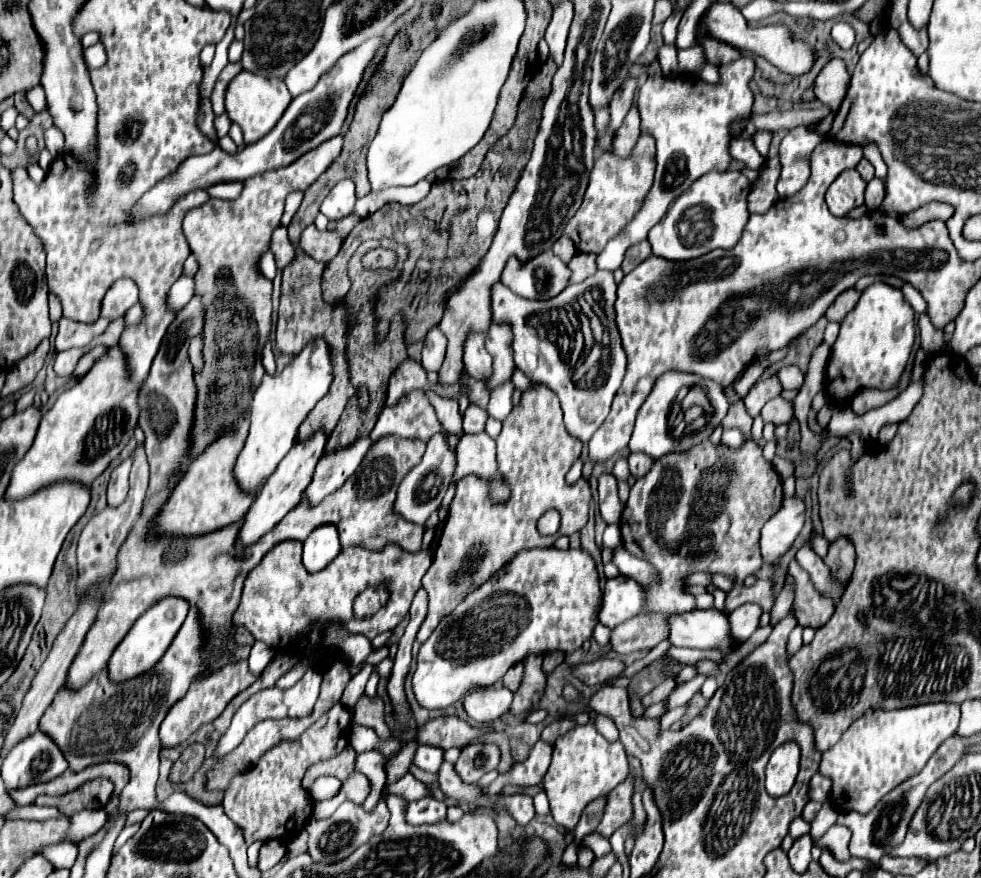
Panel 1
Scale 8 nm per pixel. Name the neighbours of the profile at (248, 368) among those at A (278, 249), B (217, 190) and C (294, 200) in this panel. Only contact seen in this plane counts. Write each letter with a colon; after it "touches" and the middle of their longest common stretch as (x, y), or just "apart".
A: touches (270, 237)
B: touches (229, 199)
C: touches (284, 202)

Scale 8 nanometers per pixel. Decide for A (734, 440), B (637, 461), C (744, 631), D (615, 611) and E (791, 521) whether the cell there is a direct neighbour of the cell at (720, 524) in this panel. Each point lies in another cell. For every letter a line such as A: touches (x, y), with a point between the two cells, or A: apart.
A: touches (731, 448)
B: touches (649, 469)
C: touches (745, 603)
D: touches (637, 615)
E: touches (762, 528)

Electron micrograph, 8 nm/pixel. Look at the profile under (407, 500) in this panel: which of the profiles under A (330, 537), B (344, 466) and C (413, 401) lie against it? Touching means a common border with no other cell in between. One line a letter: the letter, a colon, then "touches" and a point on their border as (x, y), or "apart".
A: apart
B: apart
C: touches (434, 433)

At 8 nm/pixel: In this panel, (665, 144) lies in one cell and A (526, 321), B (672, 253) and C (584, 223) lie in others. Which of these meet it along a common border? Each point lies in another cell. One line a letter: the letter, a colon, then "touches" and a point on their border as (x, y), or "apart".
A: touches (605, 269)
B: touches (683, 193)
C: touches (644, 200)

